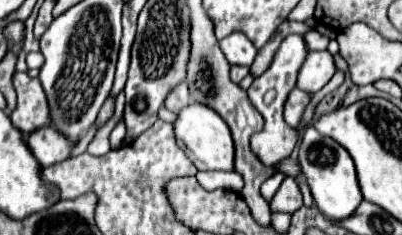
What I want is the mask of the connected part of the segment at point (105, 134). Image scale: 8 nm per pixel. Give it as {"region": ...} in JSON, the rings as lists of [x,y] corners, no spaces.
{"region":[[[121,93],[121,95],[115,99],[115,113],[113,113],[110,120],[98,130],[95,141],[89,144],[89,153],[91,155],[101,157],[101,155],[105,155],[105,153],[111,150],[109,136],[112,129],[121,121],[121,117],[123,117],[123,105],[125,105],[125,95]]]}

